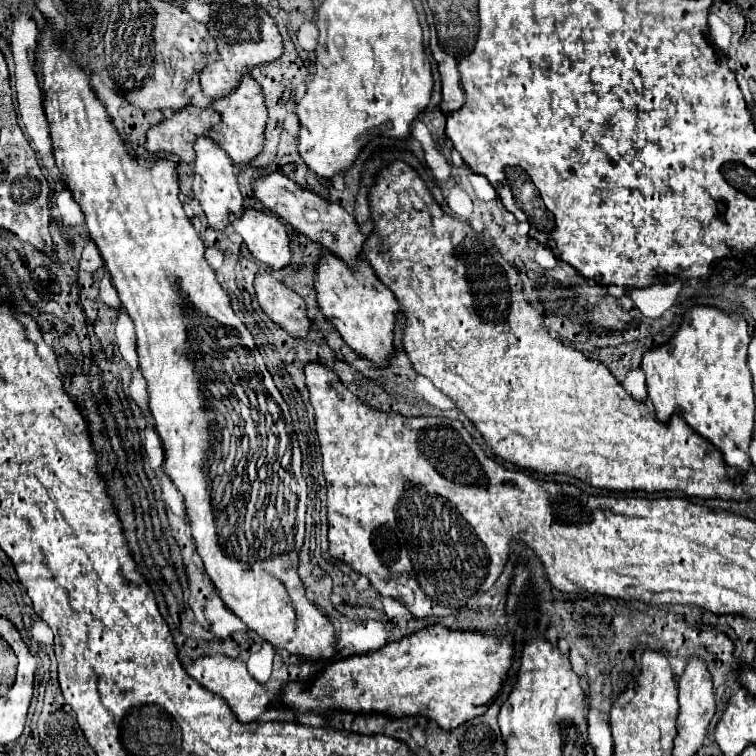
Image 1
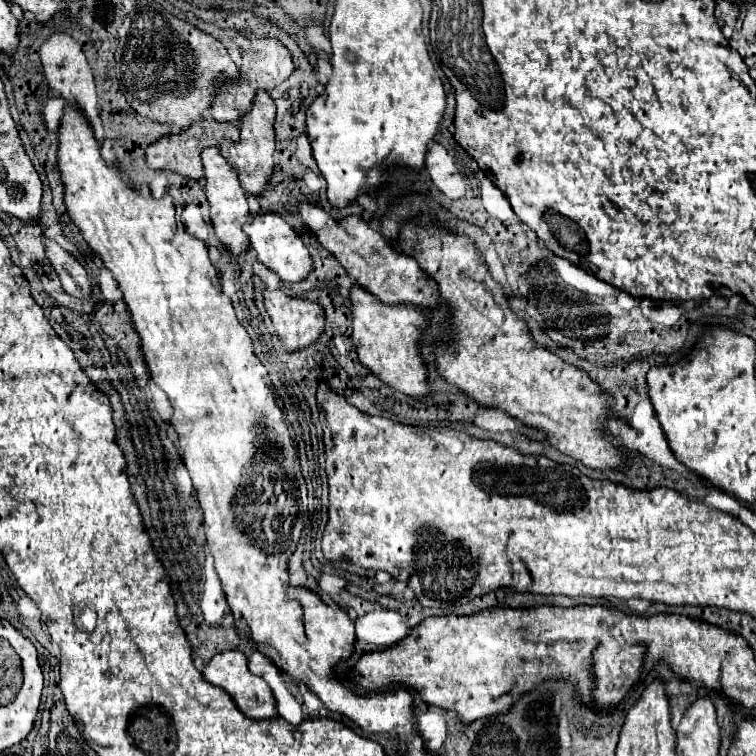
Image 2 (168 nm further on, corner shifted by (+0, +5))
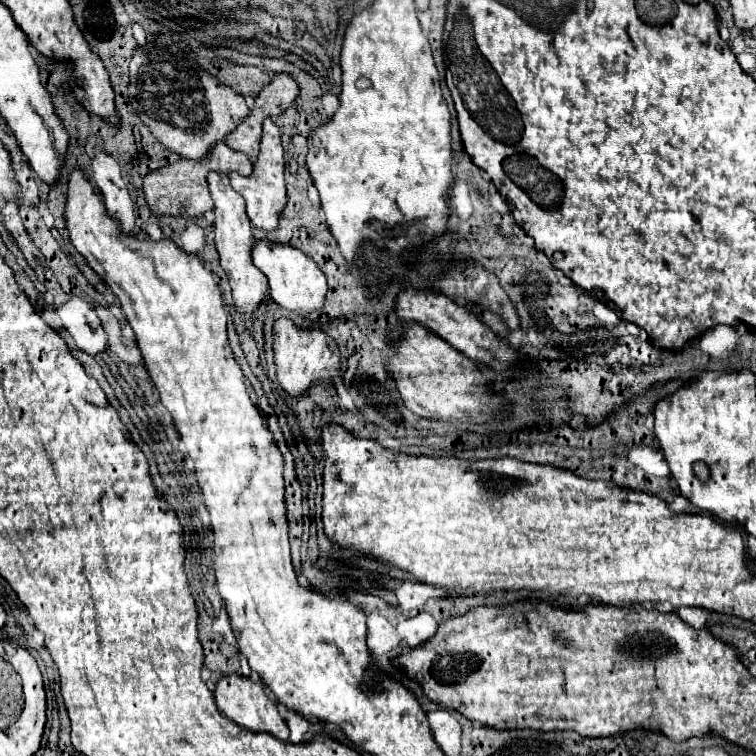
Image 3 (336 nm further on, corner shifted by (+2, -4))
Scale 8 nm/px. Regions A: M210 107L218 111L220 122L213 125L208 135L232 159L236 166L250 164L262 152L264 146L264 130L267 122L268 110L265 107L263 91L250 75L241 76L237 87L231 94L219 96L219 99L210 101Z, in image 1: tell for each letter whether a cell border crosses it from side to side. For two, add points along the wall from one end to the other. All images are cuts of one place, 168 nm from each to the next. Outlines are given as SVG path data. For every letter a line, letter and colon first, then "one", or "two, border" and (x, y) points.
A: one

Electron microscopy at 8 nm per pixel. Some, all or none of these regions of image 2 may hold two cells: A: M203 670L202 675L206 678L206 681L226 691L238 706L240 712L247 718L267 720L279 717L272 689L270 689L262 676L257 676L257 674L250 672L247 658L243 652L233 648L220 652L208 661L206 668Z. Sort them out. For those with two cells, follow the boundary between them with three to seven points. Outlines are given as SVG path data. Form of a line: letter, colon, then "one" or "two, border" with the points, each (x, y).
A: one

